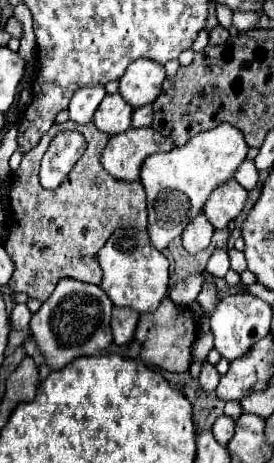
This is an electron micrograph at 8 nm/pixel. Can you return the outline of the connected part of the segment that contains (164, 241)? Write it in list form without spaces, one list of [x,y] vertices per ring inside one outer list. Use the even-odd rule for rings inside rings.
[[[217,124],[211,130],[199,132],[185,146],[175,146],[171,152],[153,154],[143,162],[141,184],[147,192],[149,210],[149,238],[157,250],[165,250],[167,244],[179,236],[189,220],[193,220],[213,194],[213,190],[229,182],[237,168],[247,158],[249,146],[239,128],[231,124]]]

